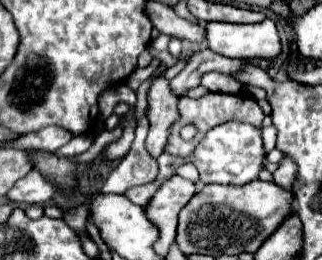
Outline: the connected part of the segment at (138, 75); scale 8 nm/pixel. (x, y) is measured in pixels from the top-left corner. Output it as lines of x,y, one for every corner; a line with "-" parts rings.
153,58
152,62
143,69
137,68
127,80
127,85
130,86
133,90
136,90
139,85
145,81
148,77
151,77
154,71
160,65
160,60
157,58

